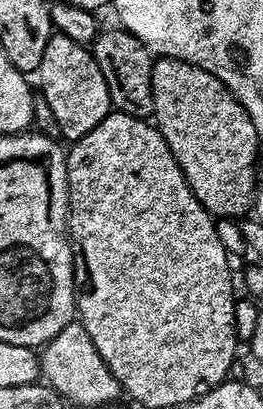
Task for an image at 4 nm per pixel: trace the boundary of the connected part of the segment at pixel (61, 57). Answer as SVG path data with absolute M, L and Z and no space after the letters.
M52 34L41 56L37 78L38 90L45 101L49 101L49 109L53 109L57 125L61 125L64 140L74 141L85 137L89 129L96 127L113 110L106 78L102 76L92 52L84 44L70 40L67 36Z

